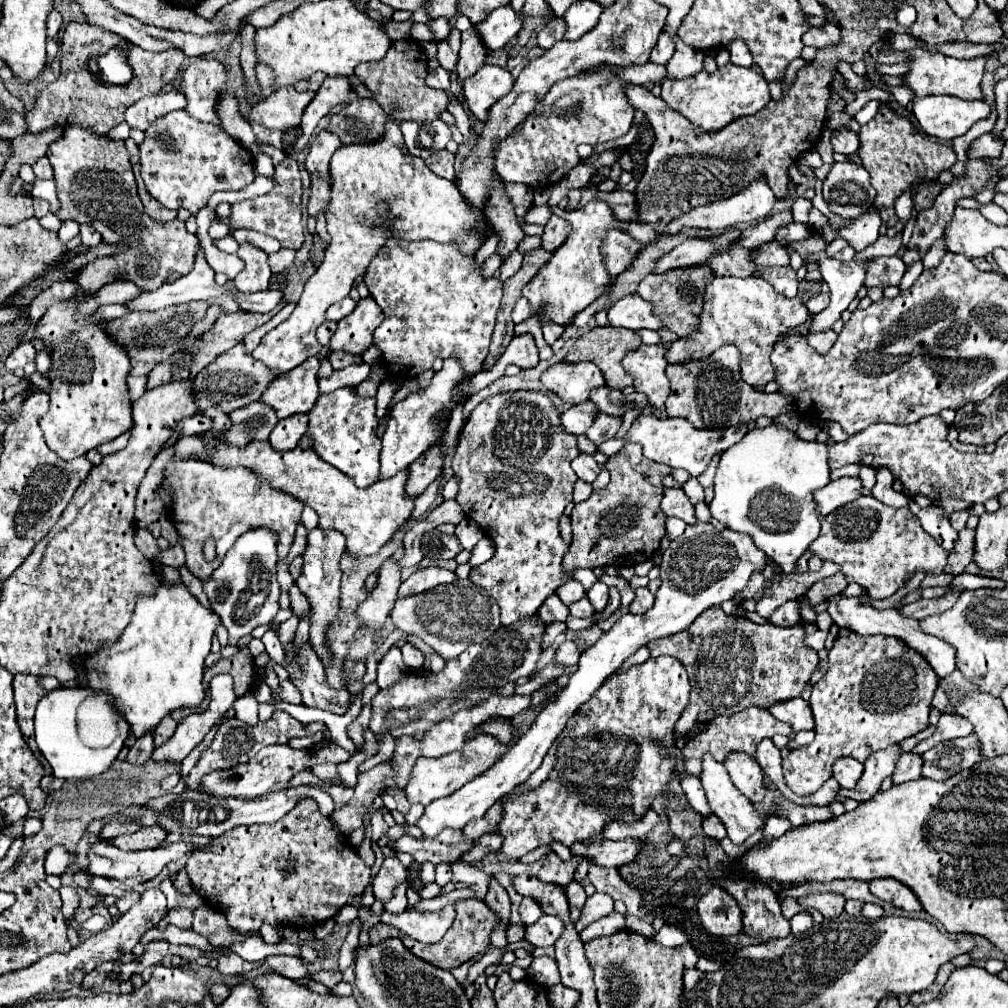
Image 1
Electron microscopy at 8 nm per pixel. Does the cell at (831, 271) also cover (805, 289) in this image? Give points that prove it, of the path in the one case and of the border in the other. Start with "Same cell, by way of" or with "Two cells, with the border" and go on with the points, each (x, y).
Two cells, with the border (815, 314), (826, 309), (831, 299), (830, 288), (826, 281), (820, 277)

